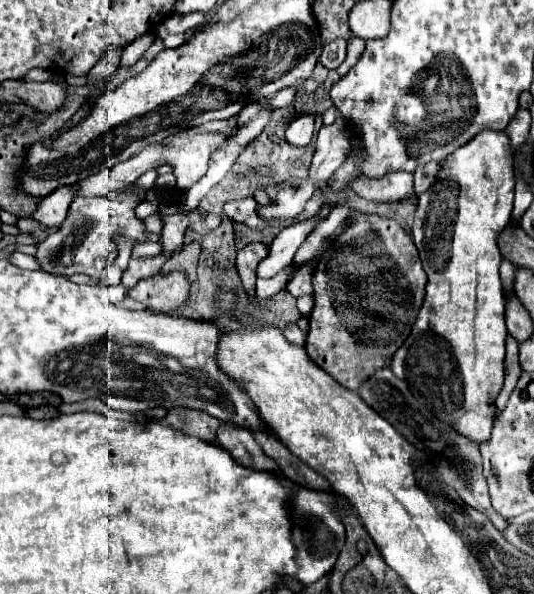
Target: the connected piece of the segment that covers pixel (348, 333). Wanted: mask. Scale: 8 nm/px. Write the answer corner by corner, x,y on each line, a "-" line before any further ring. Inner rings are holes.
353,212
351,224
345,226
343,234
327,246
313,270
313,310
309,316
307,332
307,354
317,366
333,374
349,390
357,390
365,378
373,376
379,368
391,364
391,356
411,334
413,322
425,298
425,270
419,260
419,252
413,244
411,234
395,220
381,218
377,214

